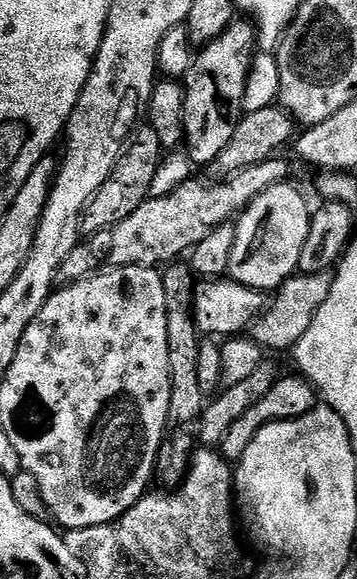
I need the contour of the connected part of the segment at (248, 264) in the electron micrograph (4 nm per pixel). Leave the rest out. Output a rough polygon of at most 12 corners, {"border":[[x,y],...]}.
{"border":[[270,186],[238,215],[229,274],[275,292],[299,269],[313,210]]}

